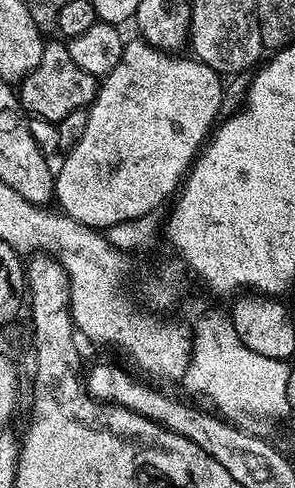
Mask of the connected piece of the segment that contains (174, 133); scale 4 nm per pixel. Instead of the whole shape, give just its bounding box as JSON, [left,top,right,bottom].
[55,38,224,230]

